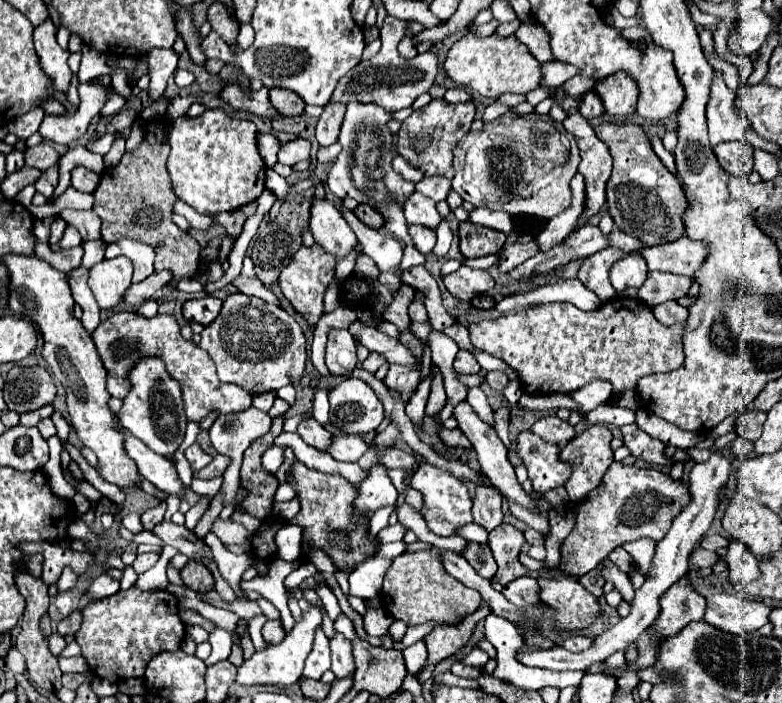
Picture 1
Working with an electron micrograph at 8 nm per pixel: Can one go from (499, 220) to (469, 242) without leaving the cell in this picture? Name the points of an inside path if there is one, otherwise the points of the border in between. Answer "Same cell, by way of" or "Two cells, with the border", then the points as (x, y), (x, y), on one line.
Two cells, with the border (467, 220), (470, 223), (475, 223), (476, 225), (487, 227), (488, 229), (501, 231), (502, 233), (505, 233), (508, 236)

